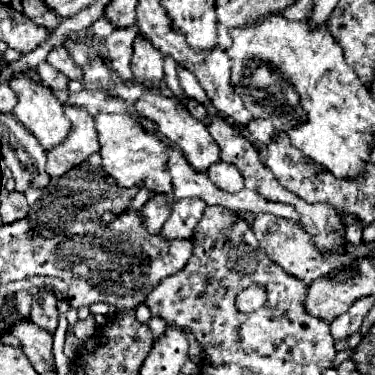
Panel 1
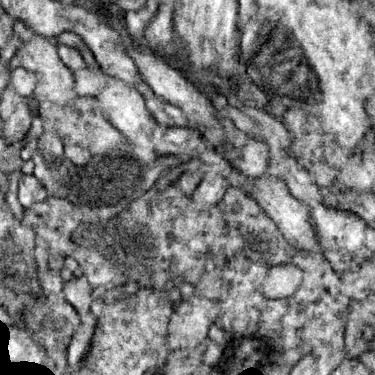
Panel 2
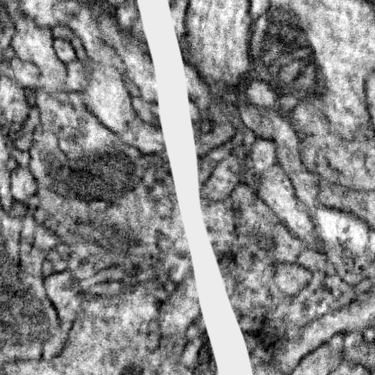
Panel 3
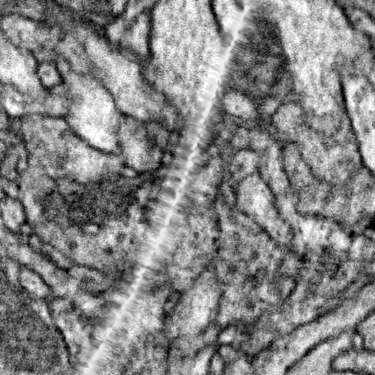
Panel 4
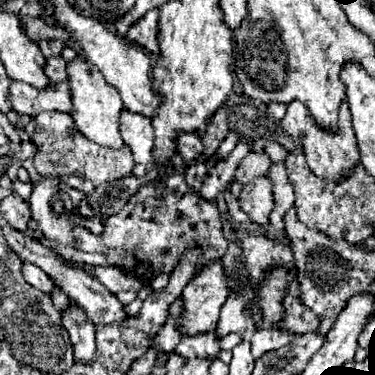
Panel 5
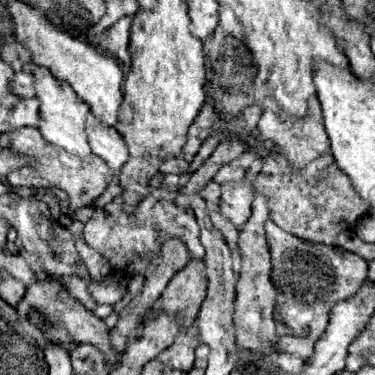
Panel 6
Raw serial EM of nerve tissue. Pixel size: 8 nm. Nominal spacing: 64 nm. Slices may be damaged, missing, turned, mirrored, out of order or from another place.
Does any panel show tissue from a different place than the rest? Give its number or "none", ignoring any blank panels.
none

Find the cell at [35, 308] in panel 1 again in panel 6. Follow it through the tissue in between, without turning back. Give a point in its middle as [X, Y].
[13, 289]

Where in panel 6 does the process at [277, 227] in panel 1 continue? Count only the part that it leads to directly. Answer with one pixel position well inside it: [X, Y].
[237, 198]

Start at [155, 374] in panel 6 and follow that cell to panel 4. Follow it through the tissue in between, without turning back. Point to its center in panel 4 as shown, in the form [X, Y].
[183, 374]

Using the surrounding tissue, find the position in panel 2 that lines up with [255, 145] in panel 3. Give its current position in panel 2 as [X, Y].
[247, 147]

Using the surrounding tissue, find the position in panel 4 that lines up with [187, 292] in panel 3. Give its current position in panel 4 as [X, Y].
[193, 301]

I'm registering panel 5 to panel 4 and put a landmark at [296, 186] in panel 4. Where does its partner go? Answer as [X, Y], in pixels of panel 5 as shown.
[299, 194]

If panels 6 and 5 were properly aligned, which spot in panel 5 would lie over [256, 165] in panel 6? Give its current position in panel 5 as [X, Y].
[283, 156]

